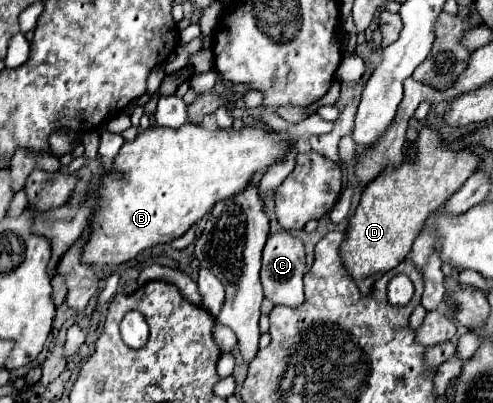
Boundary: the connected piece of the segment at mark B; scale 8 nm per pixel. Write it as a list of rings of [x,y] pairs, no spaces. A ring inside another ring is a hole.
[[[186,122],[180,128],[152,126],[140,132],[132,142],[124,142],[120,148],[112,162],[116,170],[104,172],[102,180],[98,182],[96,212],[94,220],[90,222],[90,226],[96,226],[96,230],[92,230],[82,250],[84,262],[98,266],[122,264],[150,246],[180,238],[188,228],[200,222],[216,202],[246,190],[250,184],[256,184],[258,176],[270,166],[282,162],[290,150],[292,144],[284,132],[266,130],[262,126],[242,126],[240,130],[206,130],[202,124]]]

